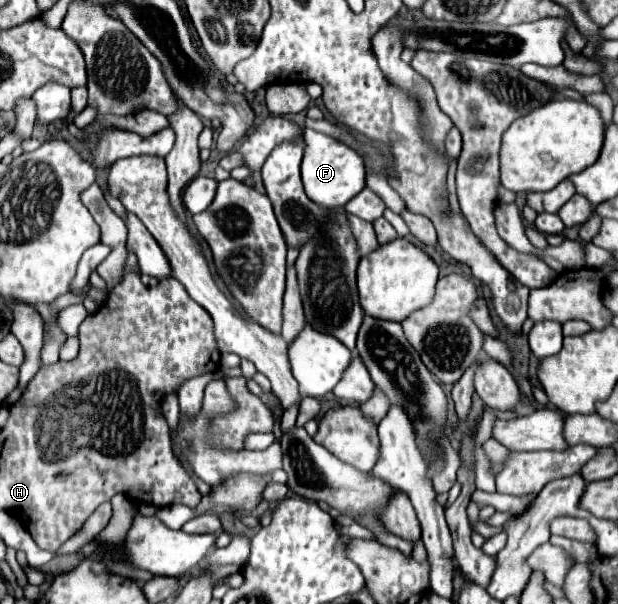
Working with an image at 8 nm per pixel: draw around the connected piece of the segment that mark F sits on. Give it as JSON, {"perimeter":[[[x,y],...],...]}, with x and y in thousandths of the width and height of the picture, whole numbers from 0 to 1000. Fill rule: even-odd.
{"perimeter":[[[494,212],[490,228],[494,228],[494,258],[487,268],[487,291],[497,325],[510,338],[526,344],[558,341],[591,308],[591,278],[584,258],[561,238],[545,235],[542,228],[510,219],[503,212]]]}

